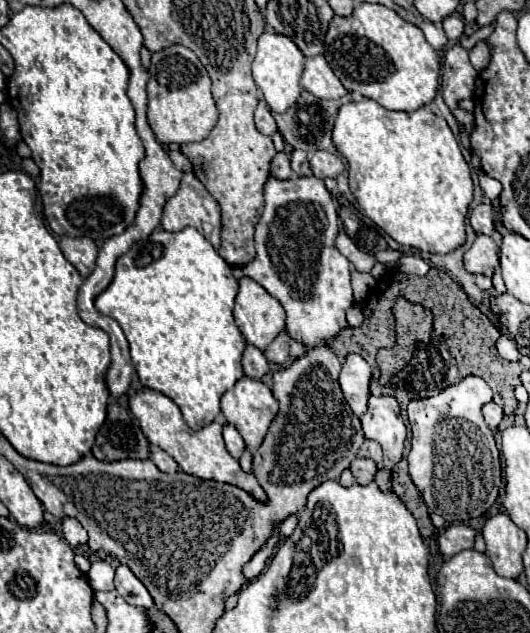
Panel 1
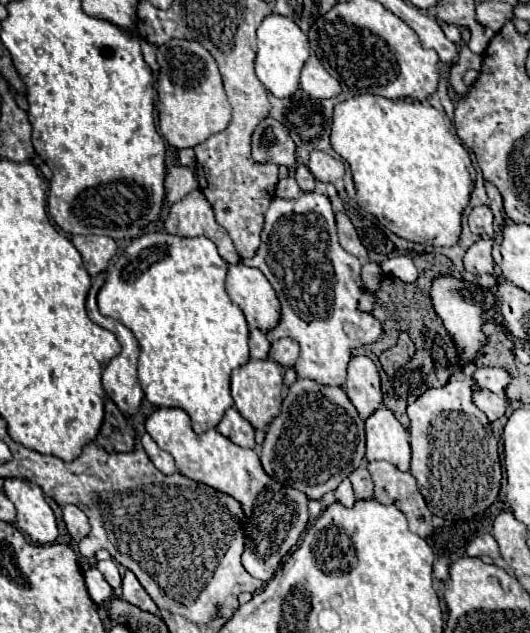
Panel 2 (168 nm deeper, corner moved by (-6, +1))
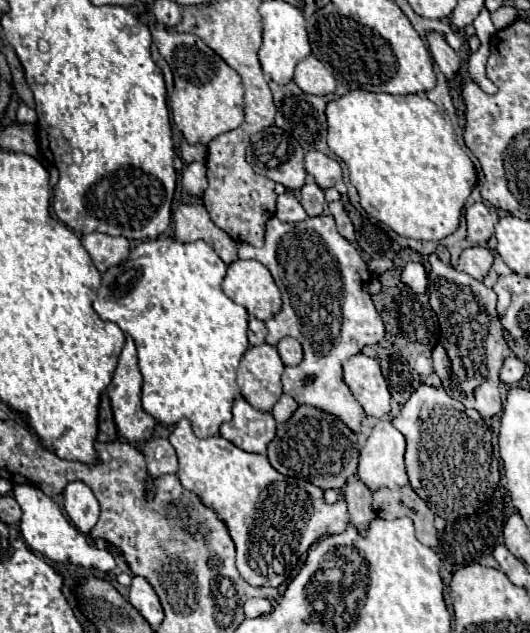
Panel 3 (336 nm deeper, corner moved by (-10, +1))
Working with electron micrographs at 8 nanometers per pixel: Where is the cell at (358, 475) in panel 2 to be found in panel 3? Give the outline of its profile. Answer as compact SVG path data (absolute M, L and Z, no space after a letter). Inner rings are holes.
M350 481L344 487L344 499L348 505L348 525L358 529L360 533L366 533L370 521L376 517L372 511L370 489L364 489L364 485L360 485L360 481Z

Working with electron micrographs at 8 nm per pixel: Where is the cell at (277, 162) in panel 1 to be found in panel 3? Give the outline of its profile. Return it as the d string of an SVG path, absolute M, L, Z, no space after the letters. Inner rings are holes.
M286 191L284 195L278 197L276 203L276 213L274 213L282 223L300 223L304 221L308 215L304 213L300 201L296 199L296 195L292 191Z

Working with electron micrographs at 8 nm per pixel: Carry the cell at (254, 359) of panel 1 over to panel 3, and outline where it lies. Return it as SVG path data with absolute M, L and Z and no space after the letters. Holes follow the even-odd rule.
M248 317L248 341L250 341L250 345L262 345L266 339L266 333L268 333L268 329L266 329L264 321L260 321L256 317Z

